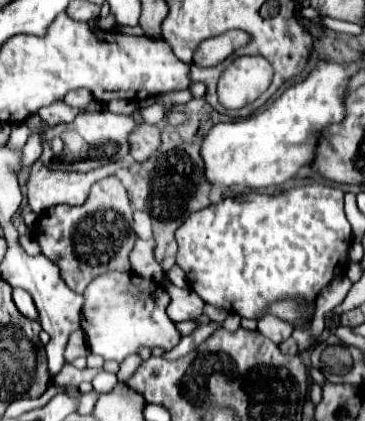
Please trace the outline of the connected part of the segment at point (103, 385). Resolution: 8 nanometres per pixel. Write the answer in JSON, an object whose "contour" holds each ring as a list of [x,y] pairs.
{"contour":[[[99,372],[95,378],[93,378],[93,390],[97,394],[105,394],[105,392],[111,392],[117,384],[117,374],[109,374],[109,372]]]}

